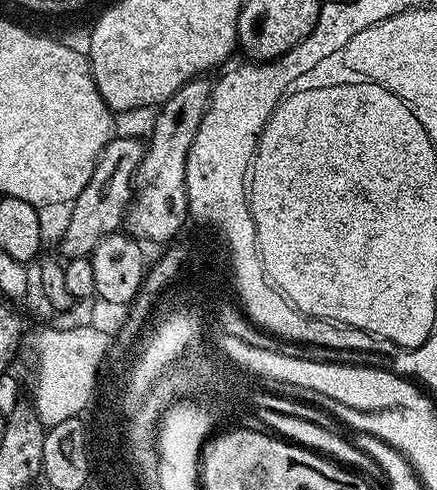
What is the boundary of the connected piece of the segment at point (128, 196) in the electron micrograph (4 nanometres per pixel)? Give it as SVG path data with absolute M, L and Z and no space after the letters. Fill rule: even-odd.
M122 135L112 138L106 149L102 149L94 173L90 181L86 181L86 189L82 189L82 193L78 193L78 197L70 204L69 211L72 212L68 215L64 236L60 239L60 251L65 260L91 256L92 250L106 236L119 232L125 222L134 194L136 170L144 156L145 144L141 140L139 143L128 135Z

